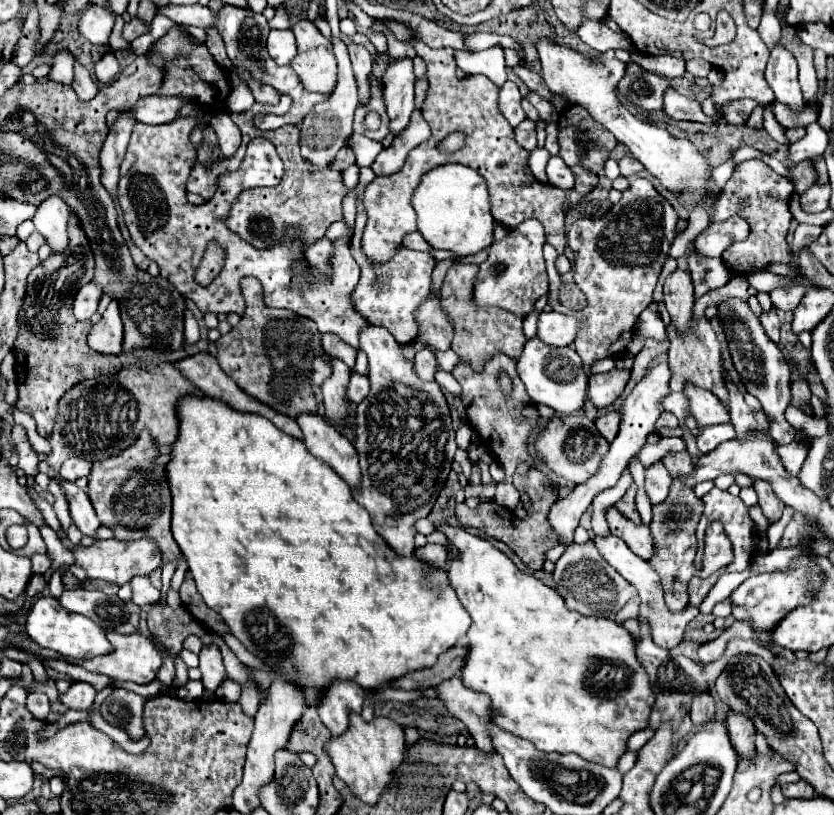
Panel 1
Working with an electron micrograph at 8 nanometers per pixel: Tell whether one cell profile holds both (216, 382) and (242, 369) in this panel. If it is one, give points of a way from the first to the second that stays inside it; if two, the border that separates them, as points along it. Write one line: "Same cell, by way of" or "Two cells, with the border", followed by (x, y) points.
Two cells, with the border (216, 358), (220, 368), (227, 374), (227, 377), (230, 377), (239, 386), (239, 389), (246, 391), (246, 394), (252, 396)

